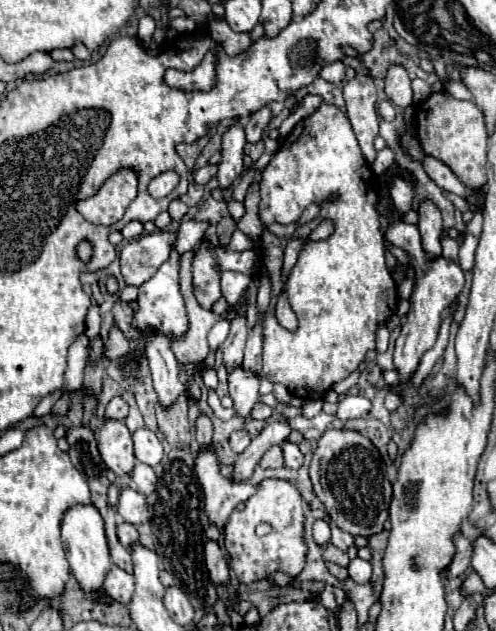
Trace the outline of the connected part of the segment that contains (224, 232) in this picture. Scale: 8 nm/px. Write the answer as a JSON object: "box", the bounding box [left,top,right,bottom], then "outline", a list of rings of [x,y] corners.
{"box":[216,217,236,245],"outline":[[[226,217],[226,219],[222,219],[216,227],[218,227],[218,237],[220,237],[220,243],[222,243],[222,245],[228,245],[230,235],[232,235],[232,231],[236,229],[234,219],[232,219],[232,217]]]}

